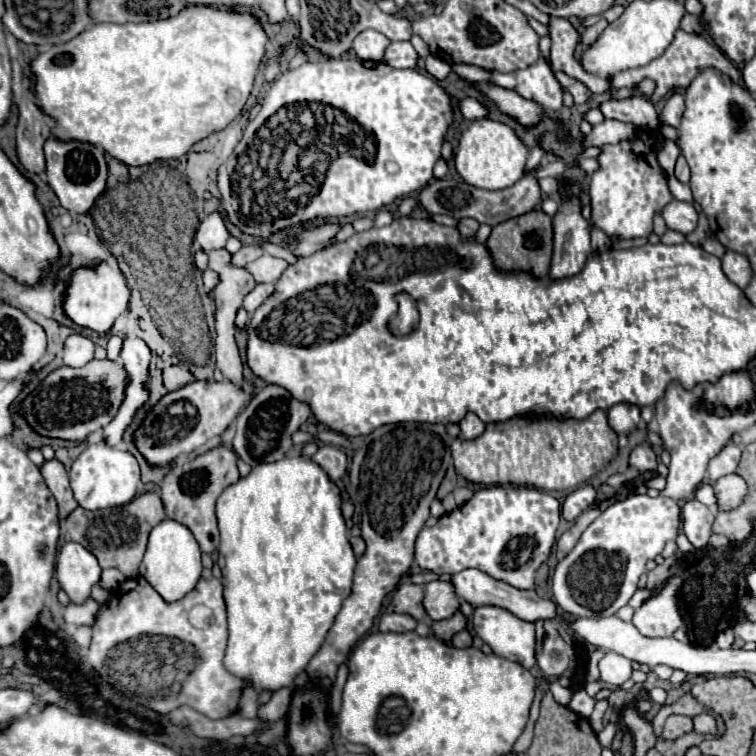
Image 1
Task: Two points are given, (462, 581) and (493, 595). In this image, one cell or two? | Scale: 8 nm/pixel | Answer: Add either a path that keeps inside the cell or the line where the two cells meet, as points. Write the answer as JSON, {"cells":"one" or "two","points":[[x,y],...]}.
{"cells":"one","points":[[478,597]]}

